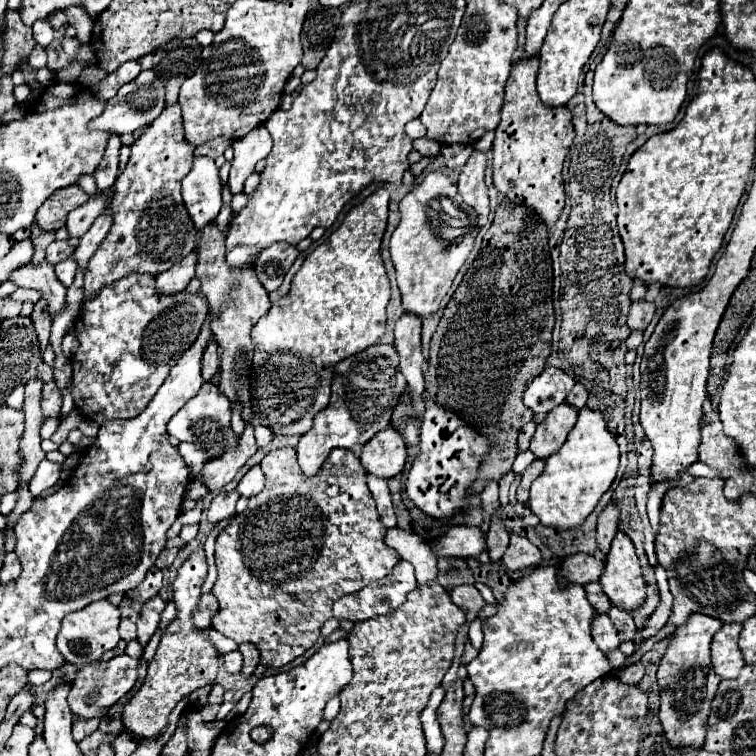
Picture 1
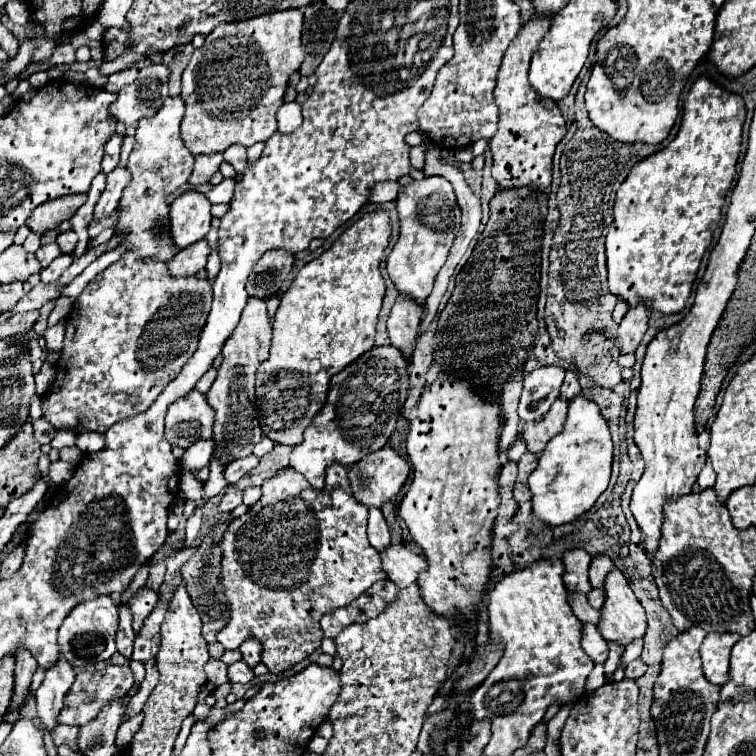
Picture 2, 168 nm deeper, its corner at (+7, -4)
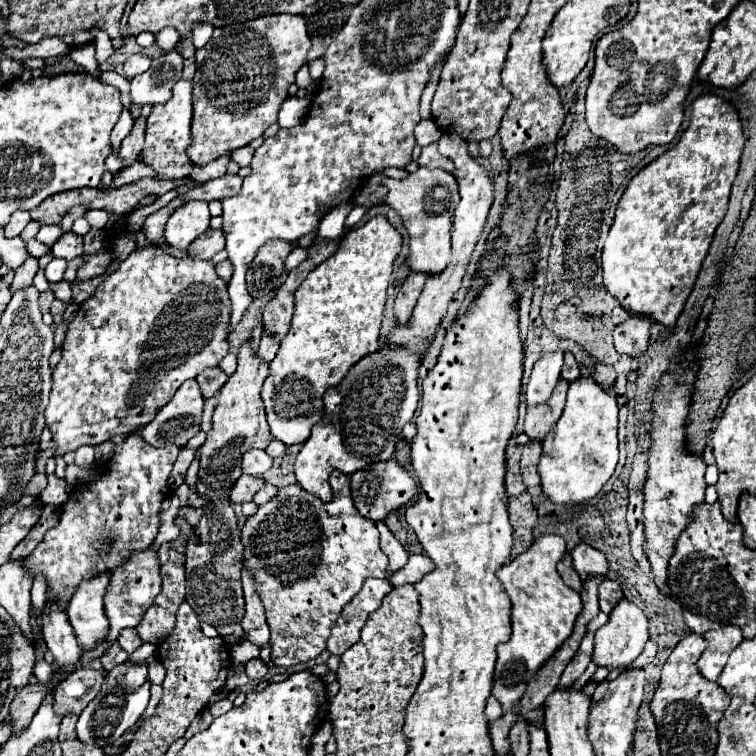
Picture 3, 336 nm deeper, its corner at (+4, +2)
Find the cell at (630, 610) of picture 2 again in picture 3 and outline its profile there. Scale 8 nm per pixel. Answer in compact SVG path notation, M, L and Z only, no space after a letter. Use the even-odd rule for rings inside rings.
M623 598L613 612L609 614L609 622L595 632L595 650L593 650L593 662L597 666L605 666L609 670L627 668L641 652L645 642L649 640L649 624L645 614L627 598Z

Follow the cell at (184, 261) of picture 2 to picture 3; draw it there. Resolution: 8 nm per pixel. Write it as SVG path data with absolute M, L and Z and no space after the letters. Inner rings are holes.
M209 228L195 242L191 242L189 256L197 256L197 258L203 258L203 260L211 260L223 248L225 248L225 236L223 236L223 232Z

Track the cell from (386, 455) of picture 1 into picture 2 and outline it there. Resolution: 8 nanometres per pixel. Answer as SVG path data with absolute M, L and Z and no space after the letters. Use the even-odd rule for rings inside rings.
M390 446L376 450L348 468L348 478L354 496L370 506L380 508L390 502L402 488L410 474L408 462L398 456Z

